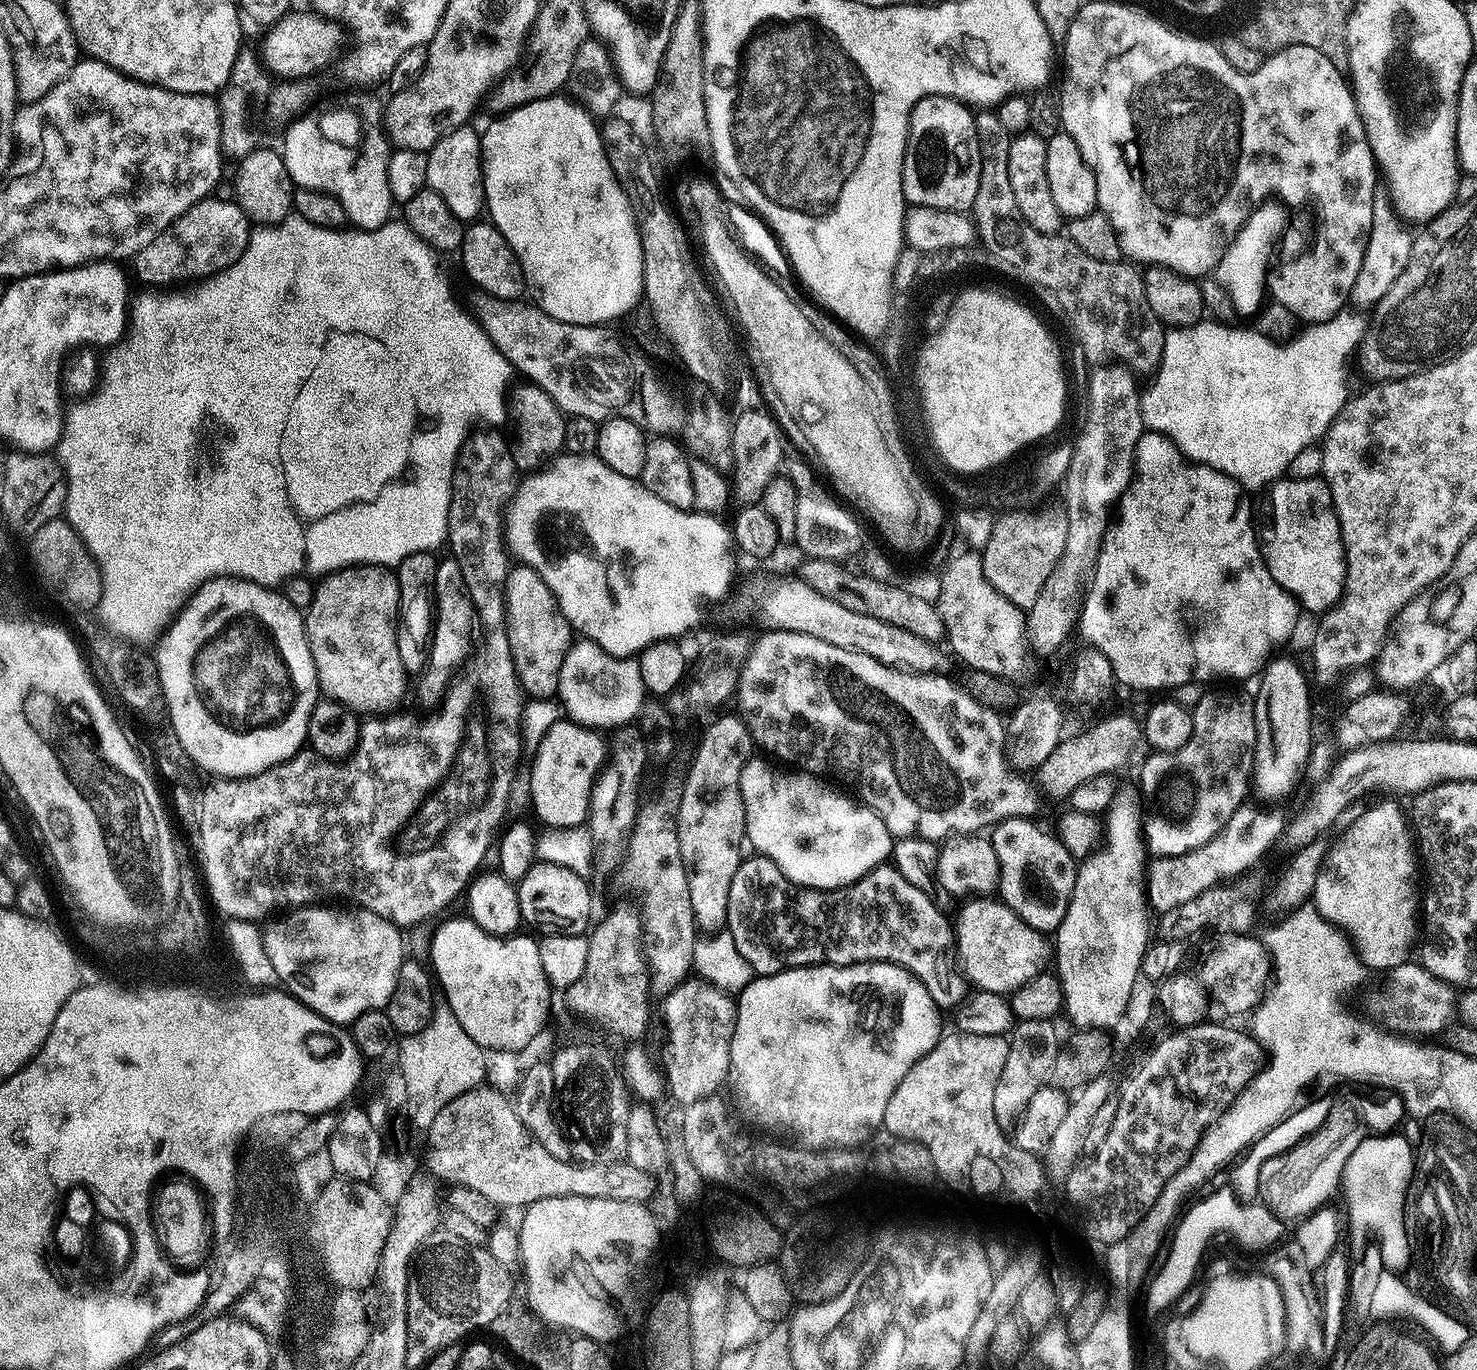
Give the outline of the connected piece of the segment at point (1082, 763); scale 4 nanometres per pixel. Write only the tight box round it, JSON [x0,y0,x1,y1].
[1038,712,1142,798]

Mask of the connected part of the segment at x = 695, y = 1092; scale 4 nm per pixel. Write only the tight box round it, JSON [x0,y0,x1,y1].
[662,978,734,1106]

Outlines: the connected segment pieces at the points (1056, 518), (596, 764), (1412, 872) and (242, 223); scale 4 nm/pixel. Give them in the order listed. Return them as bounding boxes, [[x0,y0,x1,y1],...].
[[982,510,1066,610],[528,718,606,828],[1310,800,1422,974],[136,199,249,290]]

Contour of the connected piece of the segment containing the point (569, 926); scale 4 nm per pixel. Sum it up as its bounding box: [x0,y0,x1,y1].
[516,863,593,937]

